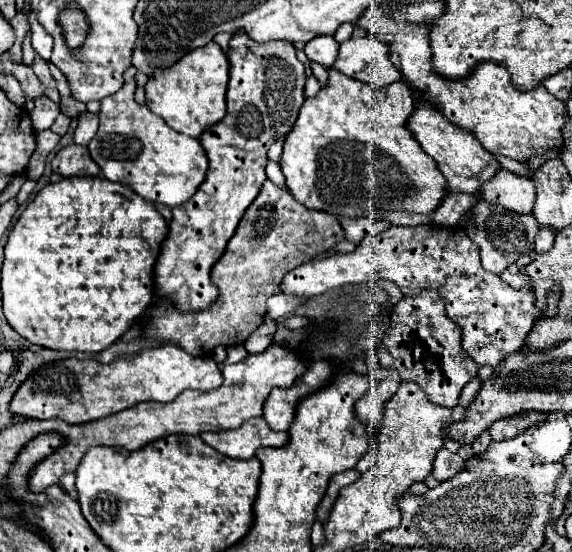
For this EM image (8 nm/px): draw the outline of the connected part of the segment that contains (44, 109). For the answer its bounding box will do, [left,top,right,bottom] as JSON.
[31,96,59,132]

